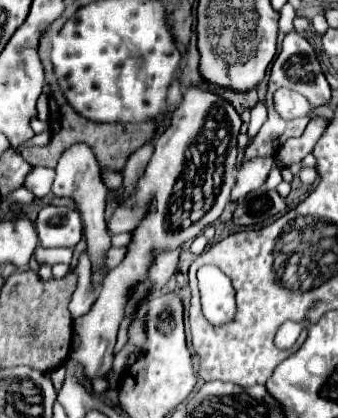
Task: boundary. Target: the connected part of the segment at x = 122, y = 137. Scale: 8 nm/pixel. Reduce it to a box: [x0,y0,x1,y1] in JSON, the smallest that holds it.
[21,17,157,171]

